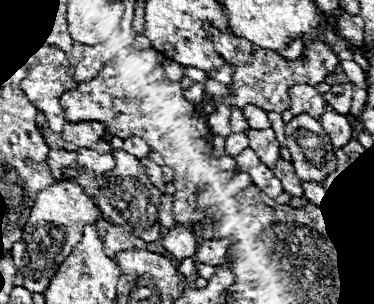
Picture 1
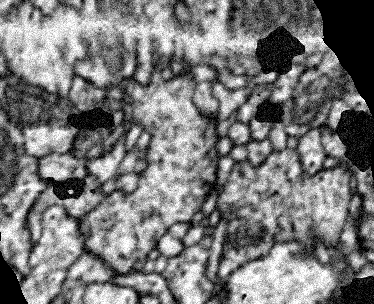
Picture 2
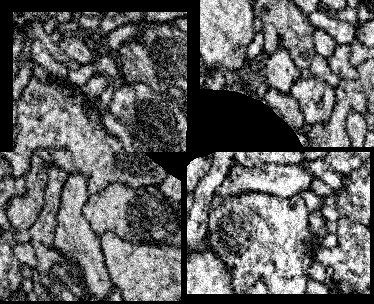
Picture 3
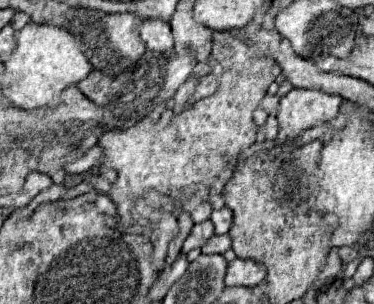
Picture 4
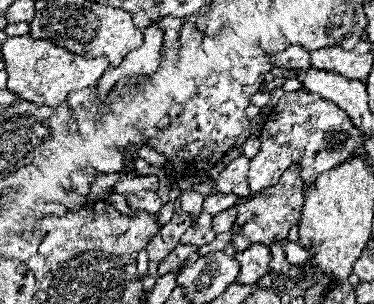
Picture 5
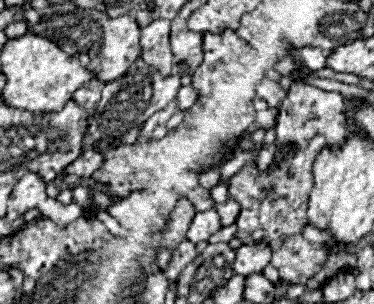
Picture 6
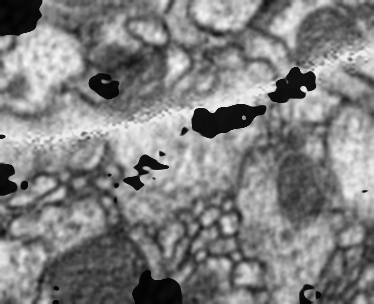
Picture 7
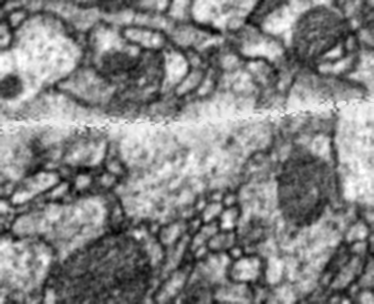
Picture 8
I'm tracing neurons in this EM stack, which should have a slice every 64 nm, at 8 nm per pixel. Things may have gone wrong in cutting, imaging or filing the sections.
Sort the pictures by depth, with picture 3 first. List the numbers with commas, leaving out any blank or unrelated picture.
3, 5, 1, 6, 2, 4, 7, 8

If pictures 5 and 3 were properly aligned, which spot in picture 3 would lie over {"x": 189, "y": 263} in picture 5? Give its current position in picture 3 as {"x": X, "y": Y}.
{"x": 339, "y": 96}

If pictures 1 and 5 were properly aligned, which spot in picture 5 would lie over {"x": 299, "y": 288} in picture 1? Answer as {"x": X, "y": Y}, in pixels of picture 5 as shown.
{"x": 69, "y": 292}

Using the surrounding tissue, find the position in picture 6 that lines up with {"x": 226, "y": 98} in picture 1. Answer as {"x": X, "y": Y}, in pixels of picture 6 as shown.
{"x": 244, "y": 180}

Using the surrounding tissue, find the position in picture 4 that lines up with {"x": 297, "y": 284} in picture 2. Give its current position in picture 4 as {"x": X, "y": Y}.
{"x": 348, "y": 206}

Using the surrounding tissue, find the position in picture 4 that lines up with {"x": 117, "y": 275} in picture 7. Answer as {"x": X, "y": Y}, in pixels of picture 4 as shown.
{"x": 111, "y": 277}

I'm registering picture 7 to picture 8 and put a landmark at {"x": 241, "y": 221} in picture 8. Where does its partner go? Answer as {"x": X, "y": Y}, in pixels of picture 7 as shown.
{"x": 241, "y": 226}

